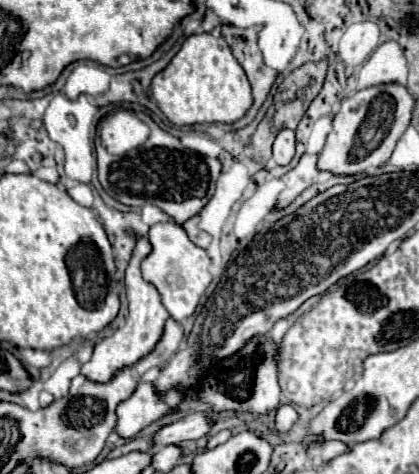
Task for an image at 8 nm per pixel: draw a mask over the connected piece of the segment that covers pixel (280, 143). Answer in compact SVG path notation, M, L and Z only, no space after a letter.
M281 130L273 144L273 160L279 166L287 166L295 156L295 132L293 130Z

